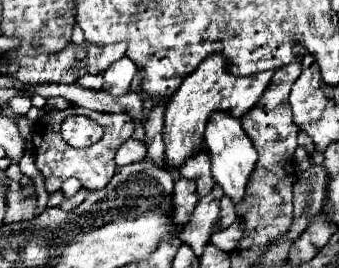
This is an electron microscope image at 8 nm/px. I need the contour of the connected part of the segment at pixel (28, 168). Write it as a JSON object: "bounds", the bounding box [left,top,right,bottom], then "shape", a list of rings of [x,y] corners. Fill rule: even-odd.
{"bounds":[20,154,40,178],"shape":[[[24,154],[22,156],[22,160],[20,160],[20,170],[26,174],[26,176],[30,176],[30,178],[36,178],[36,176],[40,176],[40,170],[34,166],[34,156],[32,154]]]}

